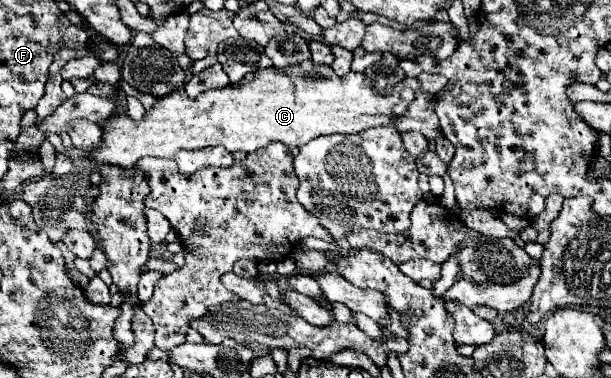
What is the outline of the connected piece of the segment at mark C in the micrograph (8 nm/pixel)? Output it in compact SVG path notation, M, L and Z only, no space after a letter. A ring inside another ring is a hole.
M312 60L288 66L288 68L260 68L248 76L244 76L238 84L228 84L228 88L220 90L208 90L200 94L196 100L188 98L184 90L176 90L164 98L158 98L154 108L144 114L142 122L130 120L126 114L110 116L106 122L102 122L102 144L94 154L84 154L78 148L72 148L68 156L78 168L94 168L98 164L120 164L122 168L132 168L142 156L156 156L156 158L174 158L178 150L198 150L208 146L224 146L228 152L254 152L262 146L266 146L270 140L280 140L290 146L304 146L316 136L328 136L328 134L356 134L360 130L372 128L372 126L388 126L396 124L398 132L420 132L426 140L436 140L442 136L438 116L434 112L436 108L436 94L424 92L418 78L404 78L400 84L392 86L388 94L376 94L372 82L362 72L348 72L346 76L336 76L336 72L330 66L314 64ZM410 88L414 92L414 100L408 104L406 112L400 116L392 114L394 104L400 102L400 94Z

